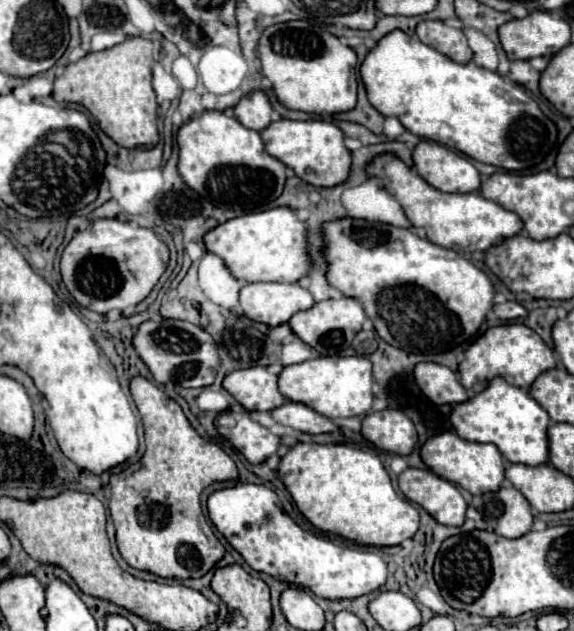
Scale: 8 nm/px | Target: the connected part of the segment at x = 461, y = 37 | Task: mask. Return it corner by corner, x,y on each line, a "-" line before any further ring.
422,21
416,27
416,35
422,43
438,49
446,57
458,63
472,61
472,49
468,47
468,39
462,29
450,27
442,21

